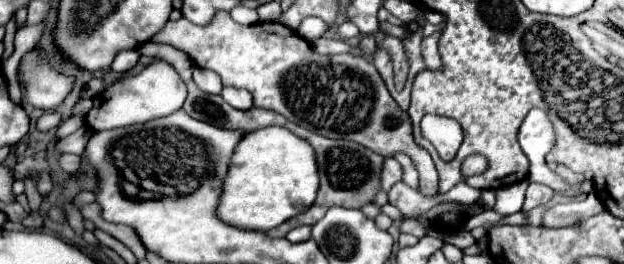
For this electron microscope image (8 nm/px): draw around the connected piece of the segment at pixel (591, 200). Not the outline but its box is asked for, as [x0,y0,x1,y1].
[543,194,605,228]

